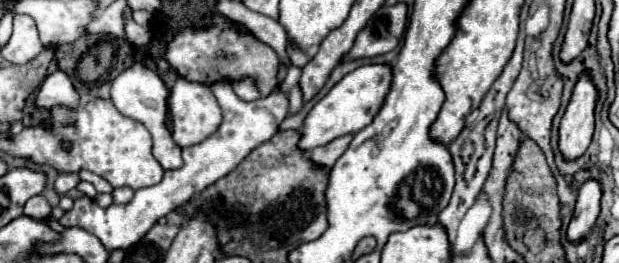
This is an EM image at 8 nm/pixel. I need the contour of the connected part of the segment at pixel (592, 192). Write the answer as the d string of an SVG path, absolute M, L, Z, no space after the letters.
M588 180L578 190L578 200L574 206L574 216L566 230L566 238L570 242L580 242L588 238L590 228L594 226L600 214L600 184L598 180Z

